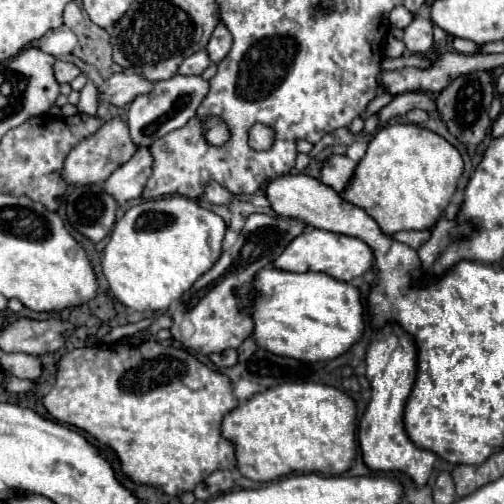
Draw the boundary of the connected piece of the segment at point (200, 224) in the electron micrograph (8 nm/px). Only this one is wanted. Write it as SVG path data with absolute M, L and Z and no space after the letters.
M168 196L132 206L112 228L102 272L116 300L132 310L166 310L206 274L222 254L226 222L196 200Z

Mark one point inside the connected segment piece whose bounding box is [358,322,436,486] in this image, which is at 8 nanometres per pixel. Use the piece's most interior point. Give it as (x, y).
(391, 361)

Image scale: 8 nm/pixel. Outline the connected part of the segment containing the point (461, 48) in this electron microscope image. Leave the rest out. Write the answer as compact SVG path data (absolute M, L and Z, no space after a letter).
M456 38L456 40L454 40L454 48L456 48L460 54L476 54L476 52L482 48L482 44L476 44L476 42L472 42L472 40Z

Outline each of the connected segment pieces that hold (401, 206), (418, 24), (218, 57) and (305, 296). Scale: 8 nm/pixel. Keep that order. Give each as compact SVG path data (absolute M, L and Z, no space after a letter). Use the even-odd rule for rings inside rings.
M388 124L376 132L376 136L368 144L368 152L358 164L352 182L340 194L346 202L362 208L386 234L394 234L400 230L430 230L456 192L456 184L462 176L464 160L462 154L436 132L416 126L416 124Z
M414 16L412 24L404 30L404 44L412 54L426 54L434 46L432 22L424 16Z
M218 24L210 36L210 42L206 46L206 52L210 56L210 60L214 64L222 62L222 58L226 58L226 54L230 52L230 46L232 46L232 38L230 38L230 32L226 30L224 24Z
M264 268L258 276L256 276L256 282L254 282L254 288L256 288L256 298L254 298L254 322L256 322L256 328L254 328L254 340L258 342L258 346L270 350L272 354L278 354L278 356L288 356L288 358L296 358L296 360L302 360L302 362L328 362L328 360L334 360L338 356L342 356L344 352L348 352L364 334L364 304L362 304L362 294L356 286L348 284L348 282L342 282L342 280L336 280L324 272L286 272L286 270L278 270L278 268Z

